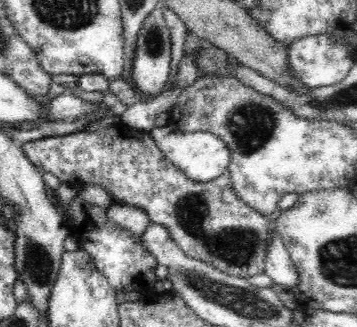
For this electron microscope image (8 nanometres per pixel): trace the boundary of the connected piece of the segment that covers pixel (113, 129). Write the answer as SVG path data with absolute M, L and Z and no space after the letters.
M121 120L118 126L110 126L98 134L84 134L84 130L67 133L63 136L42 137L20 146L30 162L44 172L52 172L60 182L76 187L96 185L106 189L115 200L142 209L151 224L169 226L174 242L190 259L200 260L227 275L249 279L265 270L267 253L271 246L271 218L258 210L250 209L242 198L238 197L231 177L227 174L210 180L195 182L185 176L169 160L165 159L150 131L134 128Z

